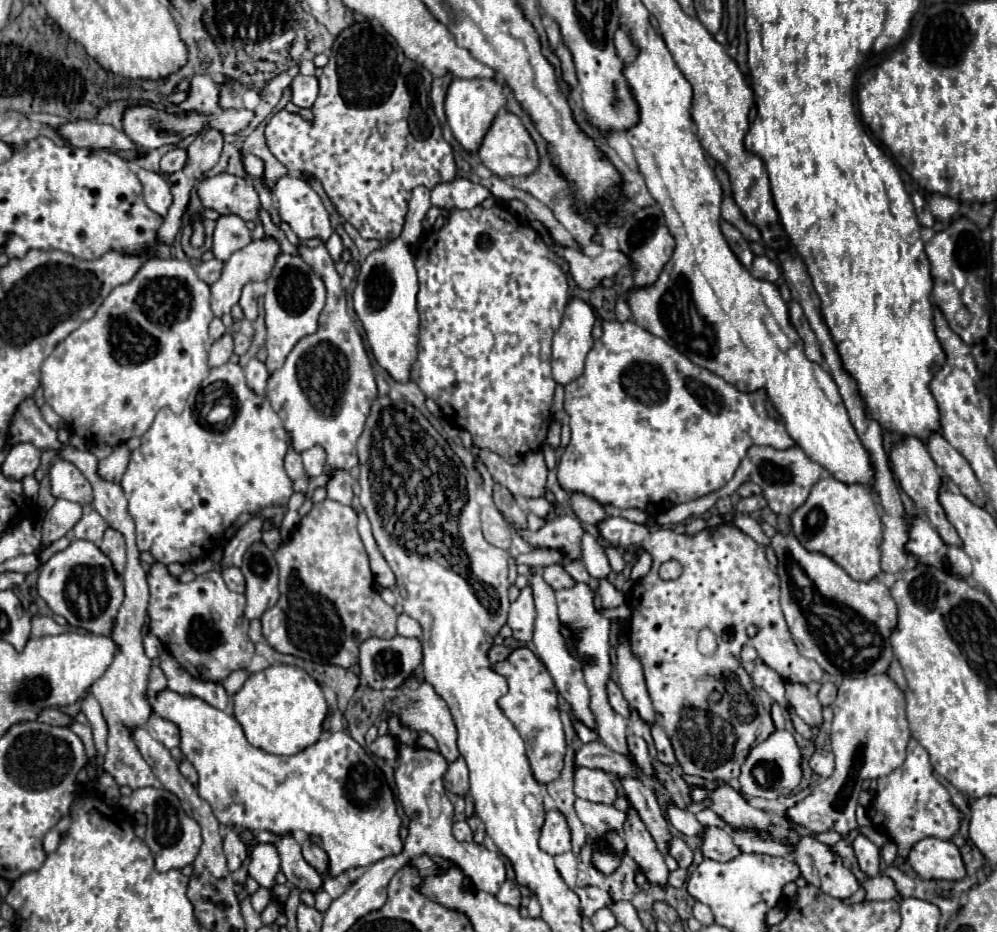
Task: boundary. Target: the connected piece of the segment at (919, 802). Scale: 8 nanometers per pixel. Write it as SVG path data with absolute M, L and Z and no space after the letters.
M910 739L906 747L906 761L890 775L878 779L876 795L872 799L872 807L868 809L868 817L896 843L898 855L906 859L912 843L918 843L920 839L938 837L950 841L958 833L964 815L952 803L946 787L934 777L926 749L916 739Z

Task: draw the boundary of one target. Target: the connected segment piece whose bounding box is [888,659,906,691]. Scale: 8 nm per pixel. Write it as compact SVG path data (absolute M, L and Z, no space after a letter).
M894 659L892 661L892 665L890 665L890 671L888 671L888 675L890 675L890 679L902 689L902 691L906 691L906 679L904 679L904 673L902 673L902 667L900 667L900 663Z

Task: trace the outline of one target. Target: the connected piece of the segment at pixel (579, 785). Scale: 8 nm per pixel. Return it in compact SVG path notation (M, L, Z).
M580 767L574 771L574 793L592 803L612 805L616 801L616 787L612 783L612 775L600 769Z

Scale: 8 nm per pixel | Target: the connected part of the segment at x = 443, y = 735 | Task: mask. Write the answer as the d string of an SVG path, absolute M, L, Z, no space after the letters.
M412 677L402 685L402 691L398 697L392 699L392 713L400 717L402 725L414 729L414 731L428 731L436 741L438 741L438 751L446 757L448 763L456 761L460 757L460 751L456 747L456 727L454 727L454 721L452 721L452 715L448 711L448 705L434 693L432 685L428 683L422 683L422 687L418 689L408 689L406 685L412 681Z

